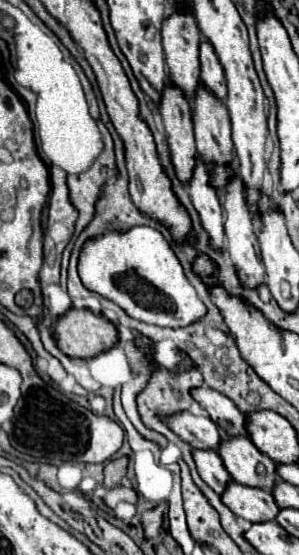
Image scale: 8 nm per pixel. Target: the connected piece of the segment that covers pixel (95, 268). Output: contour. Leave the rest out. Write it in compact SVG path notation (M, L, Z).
M136 226L126 234L108 232L102 238L88 240L80 254L78 274L88 290L114 300L132 318L148 324L180 328L190 326L208 312L158 230Z

